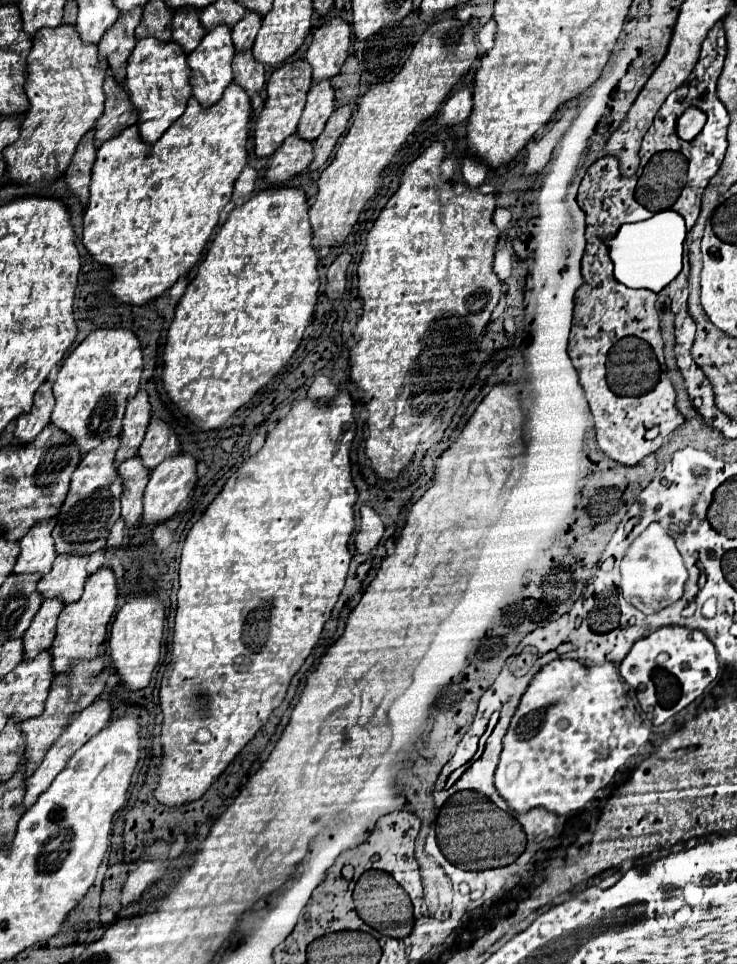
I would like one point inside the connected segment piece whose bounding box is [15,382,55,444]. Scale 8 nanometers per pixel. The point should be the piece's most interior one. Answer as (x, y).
(29, 425)

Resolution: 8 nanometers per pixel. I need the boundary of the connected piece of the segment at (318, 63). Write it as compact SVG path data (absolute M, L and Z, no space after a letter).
M333 18L319 30L315 30L311 46L305 54L305 60L313 68L313 82L331 80L337 76L349 56L351 46L351 26L341 20Z

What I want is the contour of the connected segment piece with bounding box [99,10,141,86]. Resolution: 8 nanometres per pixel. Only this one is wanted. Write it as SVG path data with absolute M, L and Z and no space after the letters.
M135 10L133 14L125 14L125 18L119 18L109 34L99 42L99 60L107 60L109 68L113 70L113 76L117 78L117 84L123 86L125 82L125 64L129 54L135 48L135 28L141 22L141 10Z

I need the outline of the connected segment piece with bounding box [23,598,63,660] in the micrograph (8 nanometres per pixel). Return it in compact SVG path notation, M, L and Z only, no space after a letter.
M51 598L49 602L43 602L39 612L35 614L29 630L23 636L23 656L25 660L33 660L39 652L49 650L51 642L55 638L55 624L57 616L63 610L61 602L57 598Z

